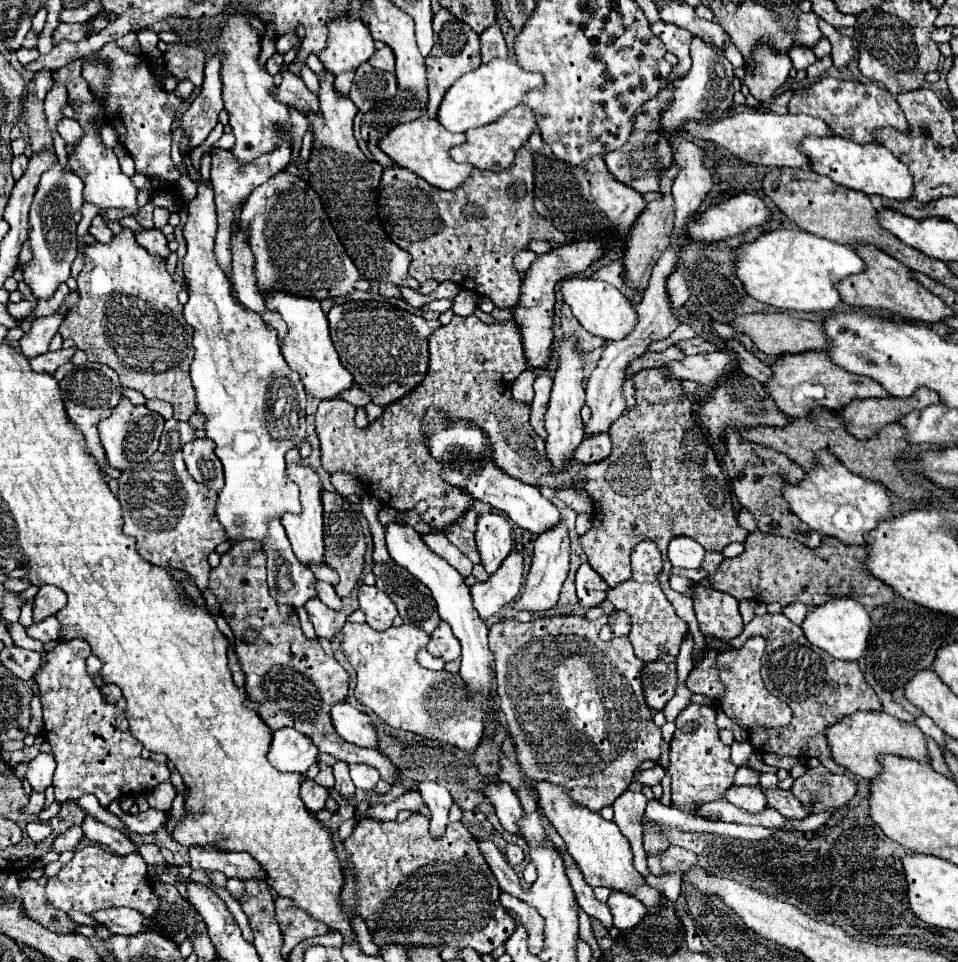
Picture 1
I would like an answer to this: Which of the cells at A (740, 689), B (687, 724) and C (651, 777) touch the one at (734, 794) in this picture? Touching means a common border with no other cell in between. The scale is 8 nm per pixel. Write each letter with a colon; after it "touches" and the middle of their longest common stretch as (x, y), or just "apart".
A: apart
B: touches (726, 790)
C: apart

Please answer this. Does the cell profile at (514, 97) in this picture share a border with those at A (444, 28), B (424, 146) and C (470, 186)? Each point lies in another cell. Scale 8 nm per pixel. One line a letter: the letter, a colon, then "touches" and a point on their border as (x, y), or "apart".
A: touches (451, 86)
B: touches (447, 128)
C: apart

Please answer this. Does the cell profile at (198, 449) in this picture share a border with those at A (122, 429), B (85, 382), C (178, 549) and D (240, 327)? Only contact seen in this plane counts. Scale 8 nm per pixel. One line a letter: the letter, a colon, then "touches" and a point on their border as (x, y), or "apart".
A: apart
B: apart
C: touches (189, 472)
D: touches (219, 459)

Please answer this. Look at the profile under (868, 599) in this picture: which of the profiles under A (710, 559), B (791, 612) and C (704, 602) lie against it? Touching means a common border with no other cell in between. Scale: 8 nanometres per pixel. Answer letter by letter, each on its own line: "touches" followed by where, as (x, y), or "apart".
A: touches (718, 566)
B: touches (798, 602)
C: touches (725, 592)

